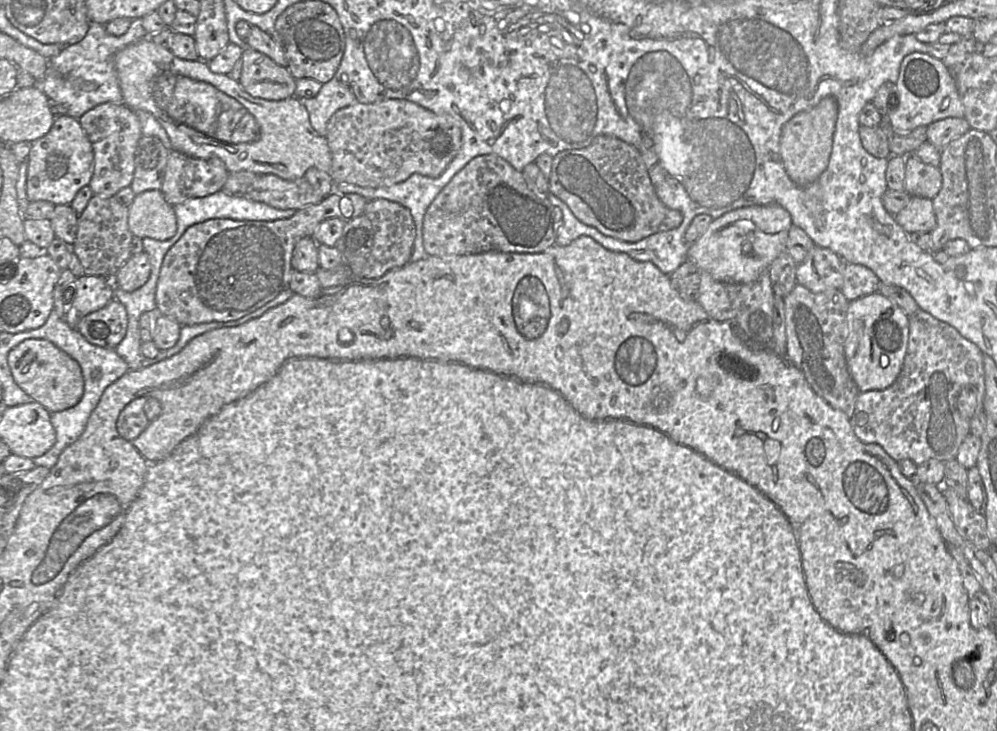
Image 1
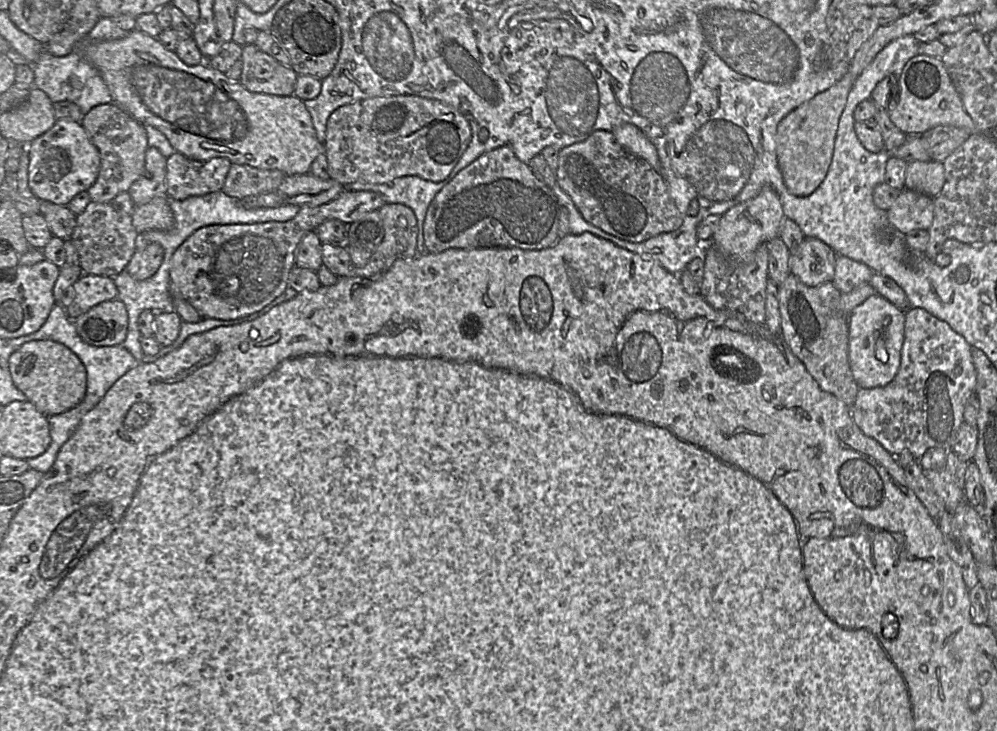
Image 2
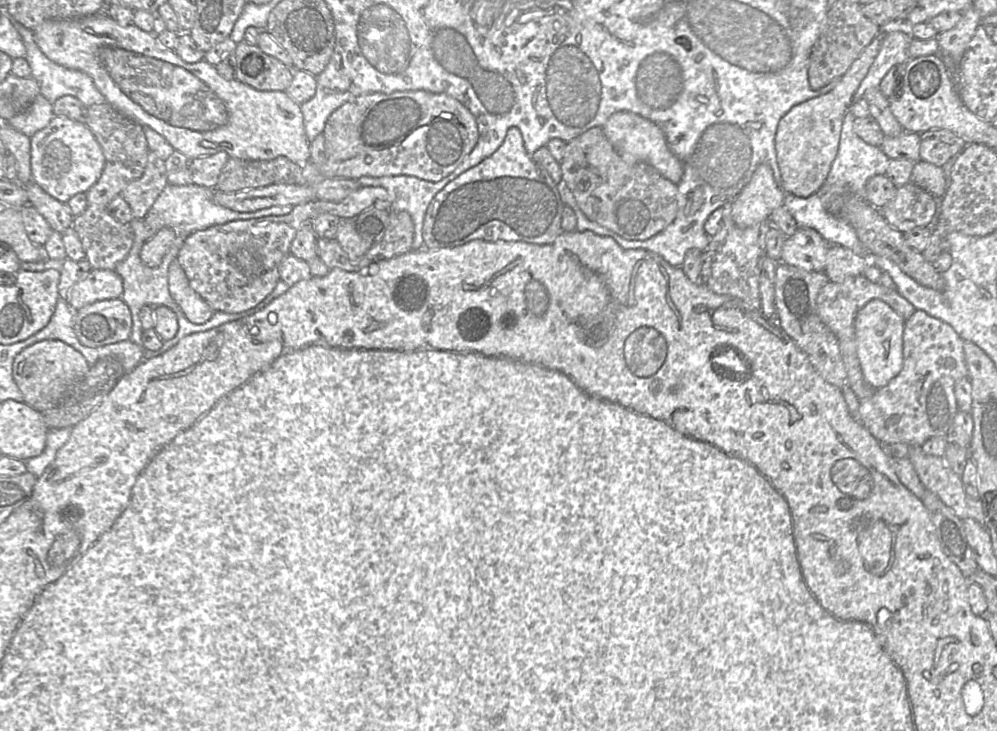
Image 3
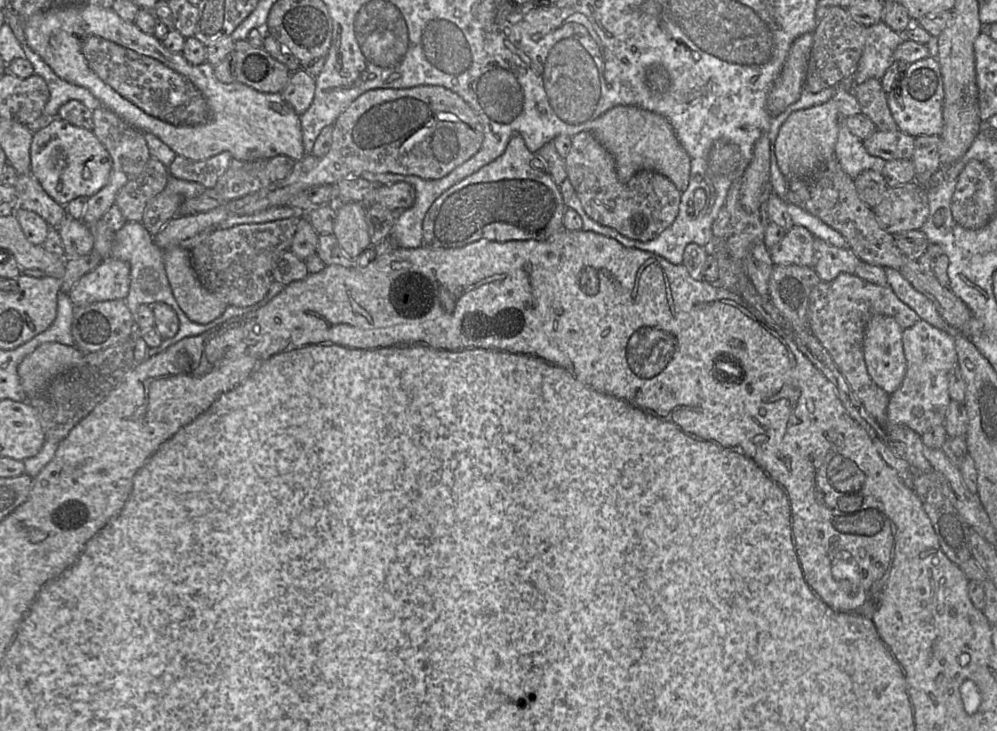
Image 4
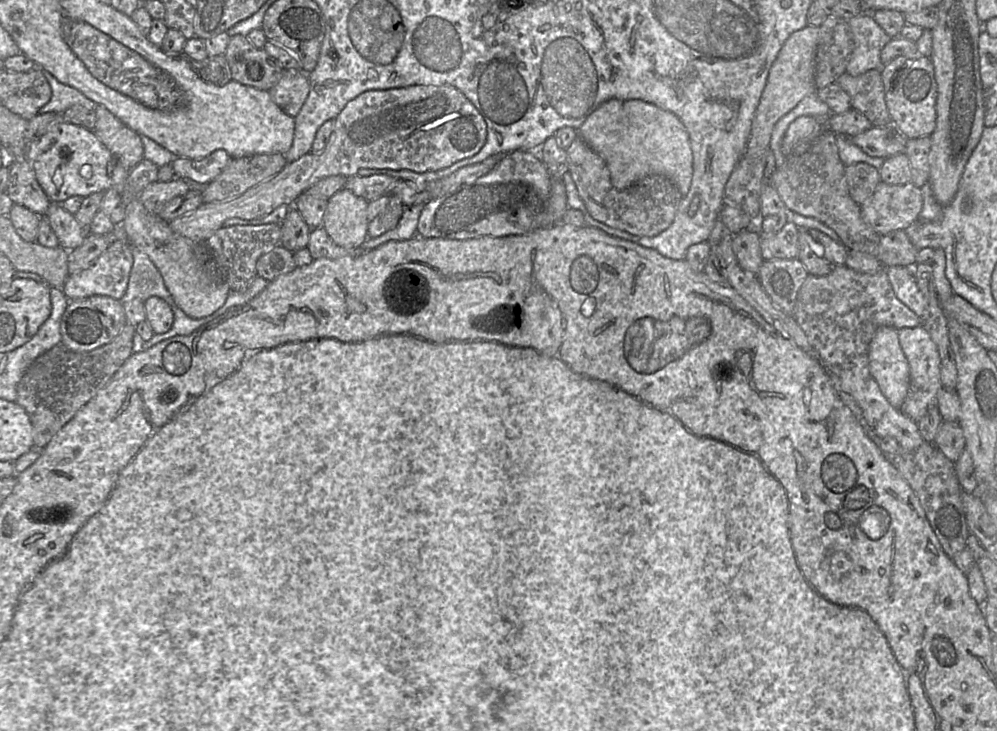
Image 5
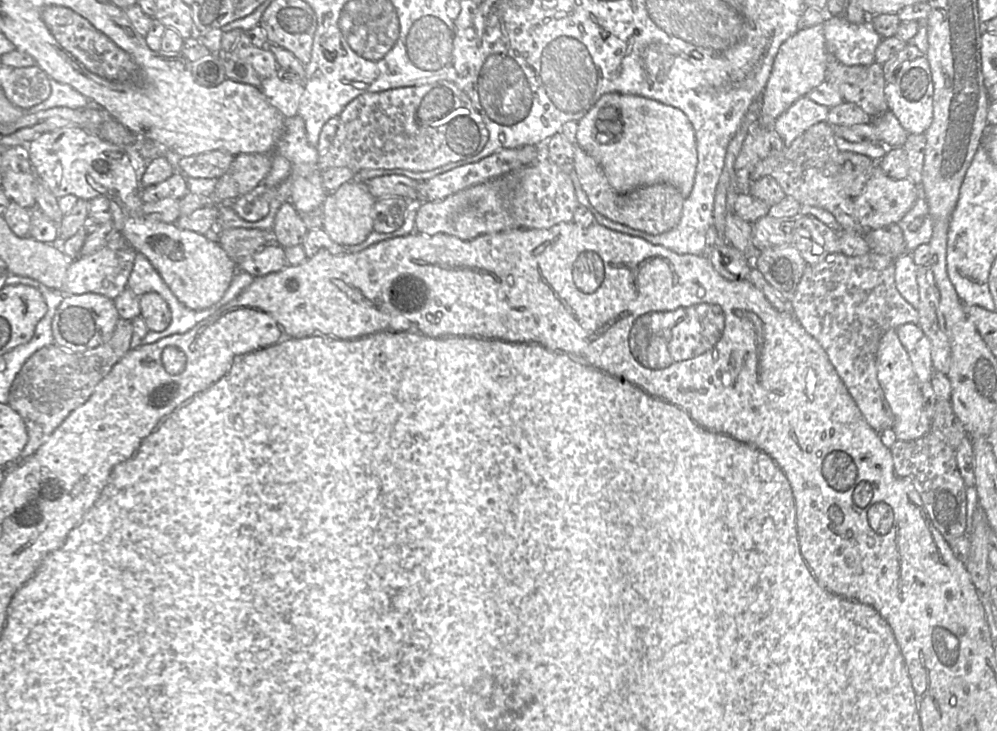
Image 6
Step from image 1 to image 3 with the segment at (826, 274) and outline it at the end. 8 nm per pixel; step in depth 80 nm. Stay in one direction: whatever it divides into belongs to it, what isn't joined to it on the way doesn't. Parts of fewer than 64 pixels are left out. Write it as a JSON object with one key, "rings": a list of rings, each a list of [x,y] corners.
{"rings":[[[797,228],[792,236],[786,238],[780,262],[806,271],[824,272],[829,245],[814,229]]]}

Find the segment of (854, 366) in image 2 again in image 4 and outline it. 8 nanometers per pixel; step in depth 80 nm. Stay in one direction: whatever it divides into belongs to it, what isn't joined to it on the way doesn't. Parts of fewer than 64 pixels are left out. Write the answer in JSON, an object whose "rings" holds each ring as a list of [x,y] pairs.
{"rings":[[[875,315],[866,325],[864,338],[864,359],[867,371],[874,383],[888,395],[894,393],[901,385],[907,368],[907,362],[902,344],[903,329],[890,316]]]}

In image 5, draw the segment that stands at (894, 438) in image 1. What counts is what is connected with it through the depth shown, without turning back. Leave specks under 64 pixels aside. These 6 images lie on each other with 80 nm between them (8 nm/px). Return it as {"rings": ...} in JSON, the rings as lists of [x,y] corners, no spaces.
{"rings":[[[923,324],[900,329],[899,340],[910,367],[909,391],[899,410],[913,421],[918,422],[931,405],[937,404],[938,392],[943,387],[940,373],[940,355],[937,345]]]}

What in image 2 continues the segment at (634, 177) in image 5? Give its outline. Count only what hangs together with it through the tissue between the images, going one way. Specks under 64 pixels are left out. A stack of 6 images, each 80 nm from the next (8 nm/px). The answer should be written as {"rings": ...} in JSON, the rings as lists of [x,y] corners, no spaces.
{"rings":[[[622,124],[612,133],[626,151],[647,161],[653,169],[660,172],[661,165],[657,148],[638,127],[632,124]]]}

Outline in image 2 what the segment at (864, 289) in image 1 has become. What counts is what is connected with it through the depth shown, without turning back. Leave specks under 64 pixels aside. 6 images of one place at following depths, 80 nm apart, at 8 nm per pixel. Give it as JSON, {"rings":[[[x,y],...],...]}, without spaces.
{"rings":[[[837,255],[832,283],[841,293],[849,293],[863,284],[870,284],[873,274],[866,264]]]}

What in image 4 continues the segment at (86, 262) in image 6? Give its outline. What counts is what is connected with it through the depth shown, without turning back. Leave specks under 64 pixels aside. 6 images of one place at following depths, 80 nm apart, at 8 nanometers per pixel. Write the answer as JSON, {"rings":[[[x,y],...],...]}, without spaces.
{"rings":[[[109,257],[82,276],[68,293],[75,307],[95,302],[125,300],[130,287],[128,263]]]}

